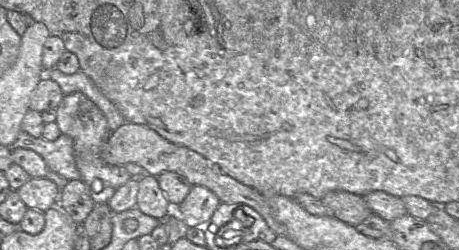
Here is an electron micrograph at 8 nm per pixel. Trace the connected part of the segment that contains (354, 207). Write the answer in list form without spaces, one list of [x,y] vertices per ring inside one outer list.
[[[332,191],[321,199],[337,219],[357,227],[373,213],[361,195],[345,191]]]

